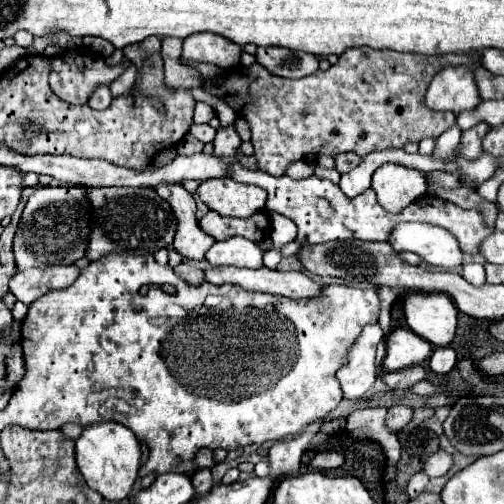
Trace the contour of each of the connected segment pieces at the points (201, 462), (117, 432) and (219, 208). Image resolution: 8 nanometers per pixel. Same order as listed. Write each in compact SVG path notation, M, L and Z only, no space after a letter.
M203 448L195 454L193 458L193 464L195 464L195 470L203 470L203 468L211 468L215 462L213 462L213 450L209 448Z
M97 422L97 424L85 426L81 436L75 440L75 460L89 488L97 490L107 500L119 502L127 498L137 478L141 448L135 434L127 426L119 422Z
M233 178L223 180L205 180L201 182L197 194L209 210L221 216L249 218L259 210L265 210L267 192L259 186L249 186L235 182Z

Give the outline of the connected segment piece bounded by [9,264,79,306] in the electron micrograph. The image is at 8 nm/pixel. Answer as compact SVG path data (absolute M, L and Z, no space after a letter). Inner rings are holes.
M49 266L49 268L31 268L25 272L13 274L9 282L9 290L15 294L17 300L21 300L25 306L29 306L39 296L51 292L51 290L63 290L71 286L79 276L79 268L71 266Z

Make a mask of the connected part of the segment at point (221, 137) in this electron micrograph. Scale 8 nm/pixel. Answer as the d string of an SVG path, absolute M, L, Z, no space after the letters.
M225 126L225 128L217 128L217 138L213 140L215 144L215 156L225 156L229 158L231 162L235 162L235 154L237 154L237 148L241 144L241 138L237 136L235 132L235 126Z

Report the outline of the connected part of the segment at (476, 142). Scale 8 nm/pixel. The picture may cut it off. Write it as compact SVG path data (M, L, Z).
M479 122L477 126L473 126L471 130L465 130L461 134L461 156L465 158L477 158L481 154L481 138L487 134L489 126L485 122Z

